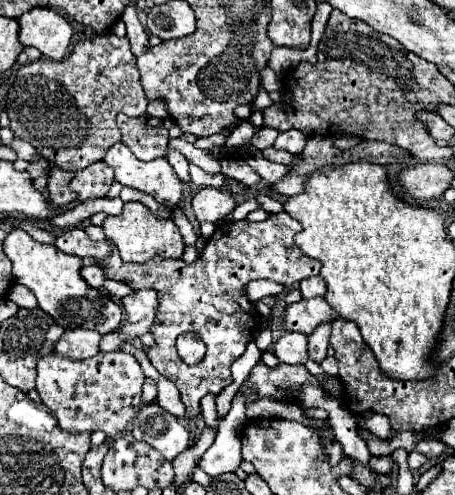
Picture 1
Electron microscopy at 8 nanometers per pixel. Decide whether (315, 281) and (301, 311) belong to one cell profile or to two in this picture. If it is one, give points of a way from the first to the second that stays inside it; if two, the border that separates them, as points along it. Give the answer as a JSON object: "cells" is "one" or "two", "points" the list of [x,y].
{"cells":"two","points":[[303,299],[324,297]]}

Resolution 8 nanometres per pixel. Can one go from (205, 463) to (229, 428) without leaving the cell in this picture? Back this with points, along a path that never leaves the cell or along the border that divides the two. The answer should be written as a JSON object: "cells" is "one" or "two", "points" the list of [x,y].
{"cells":"one","points":[[220,447]]}

